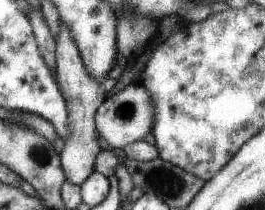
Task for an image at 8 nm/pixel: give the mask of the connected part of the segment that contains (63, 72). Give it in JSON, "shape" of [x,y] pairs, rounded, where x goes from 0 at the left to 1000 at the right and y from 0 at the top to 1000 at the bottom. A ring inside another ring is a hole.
{"shape":[[[226,114],[211,200],[211,352],[226,410],[238,414],[242,467],[253,471],[253,543],[264,567],[264,638],[242,667],[242,705],[226,724],[242,848],[264,876],[306,886],[313,867],[358,814],[355,776],[377,686],[362,648],[358,543],[377,500],[408,457],[385,390],[370,371],[347,371],[325,333],[309,267],[294,243],[291,210],[257,143],[249,114]]]}

